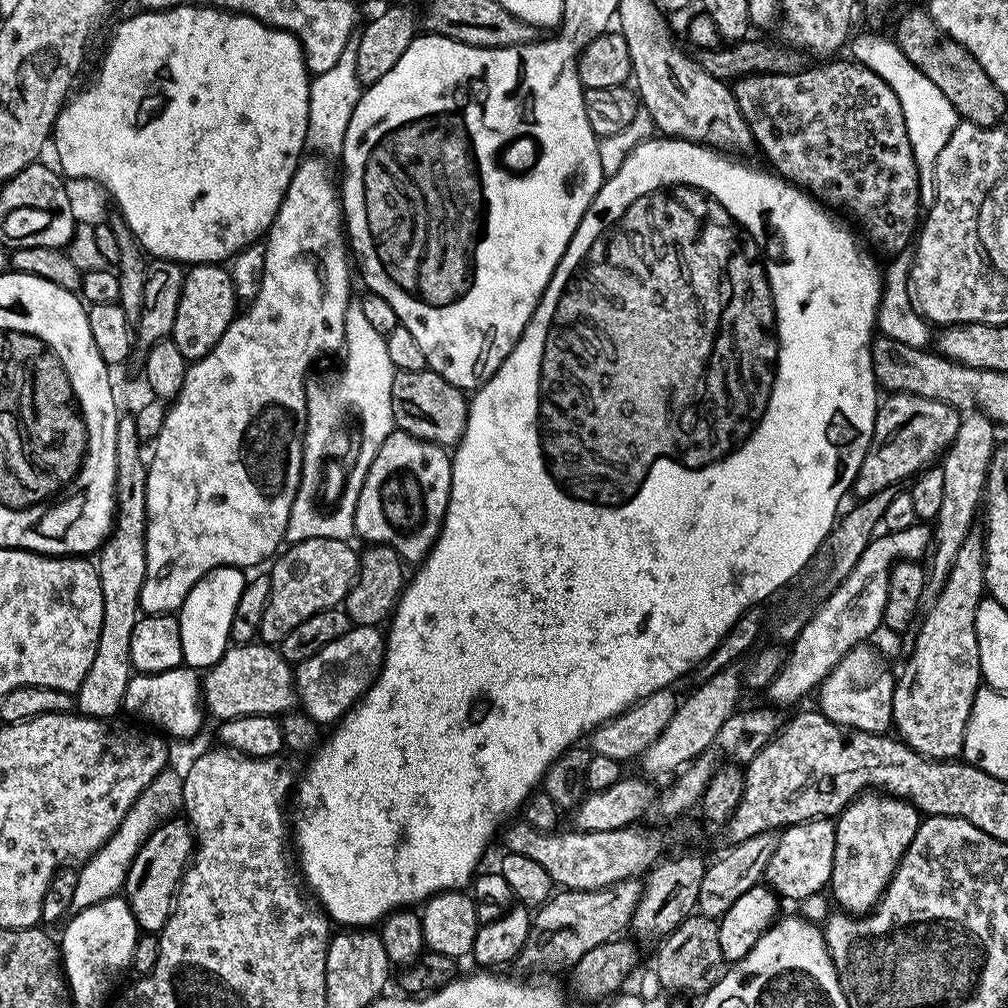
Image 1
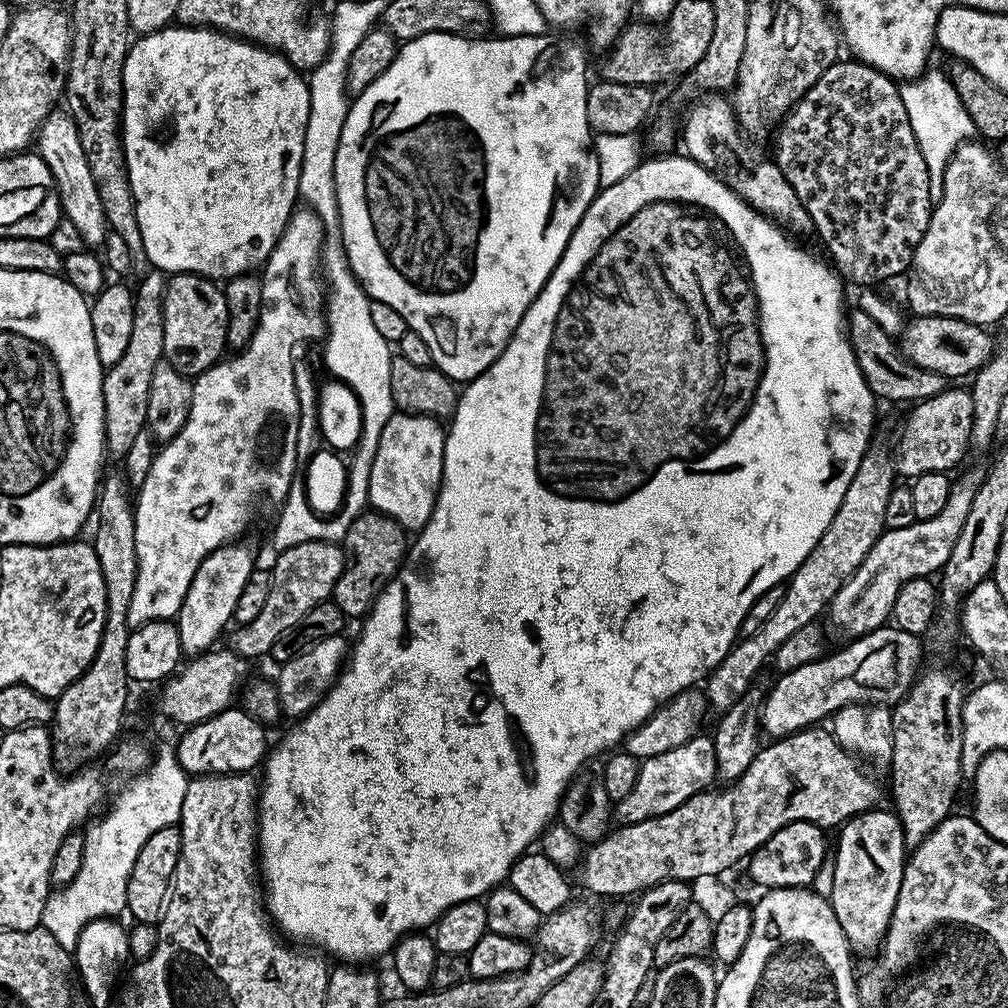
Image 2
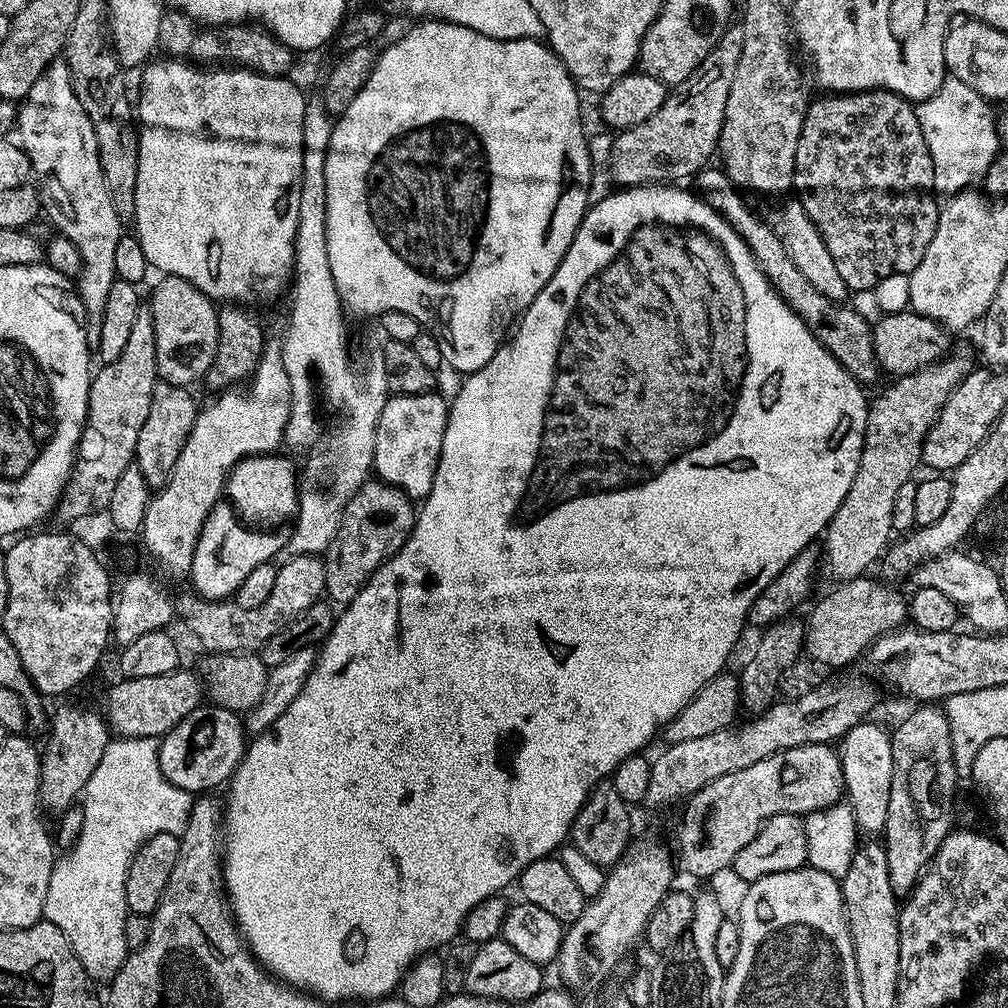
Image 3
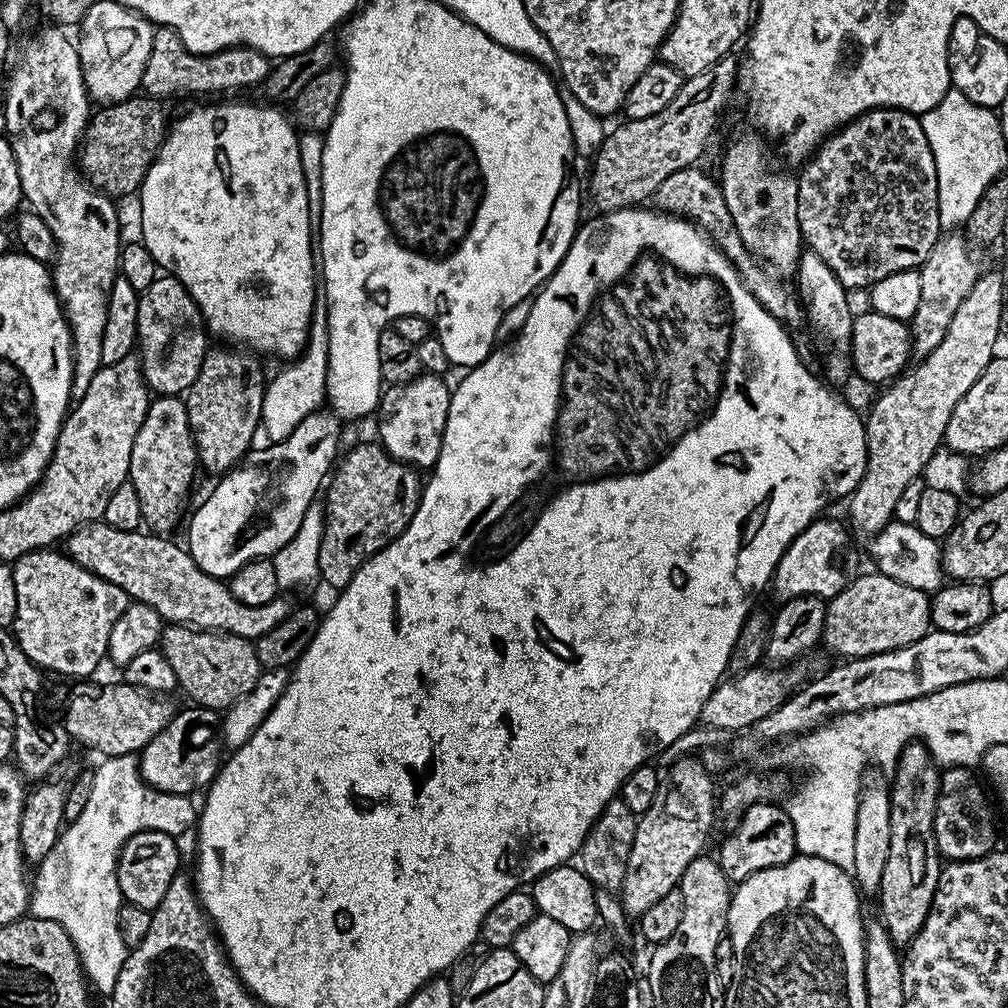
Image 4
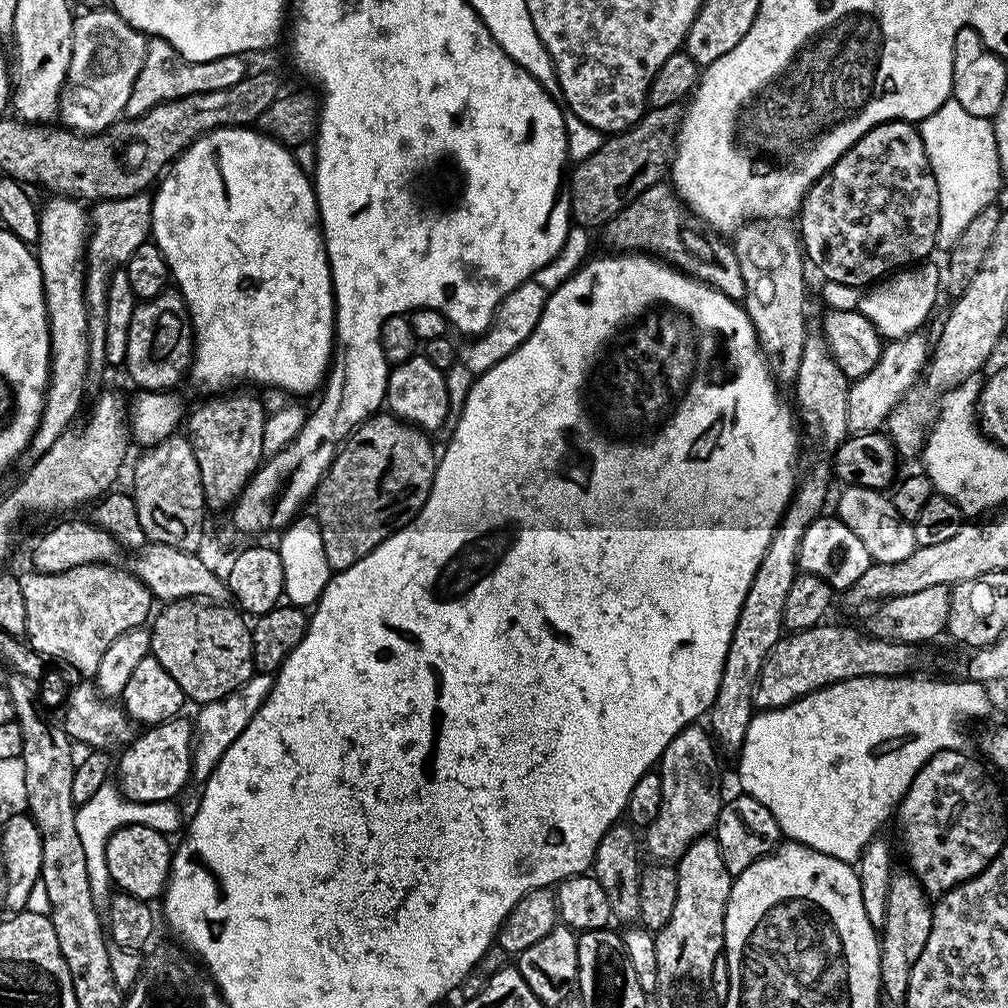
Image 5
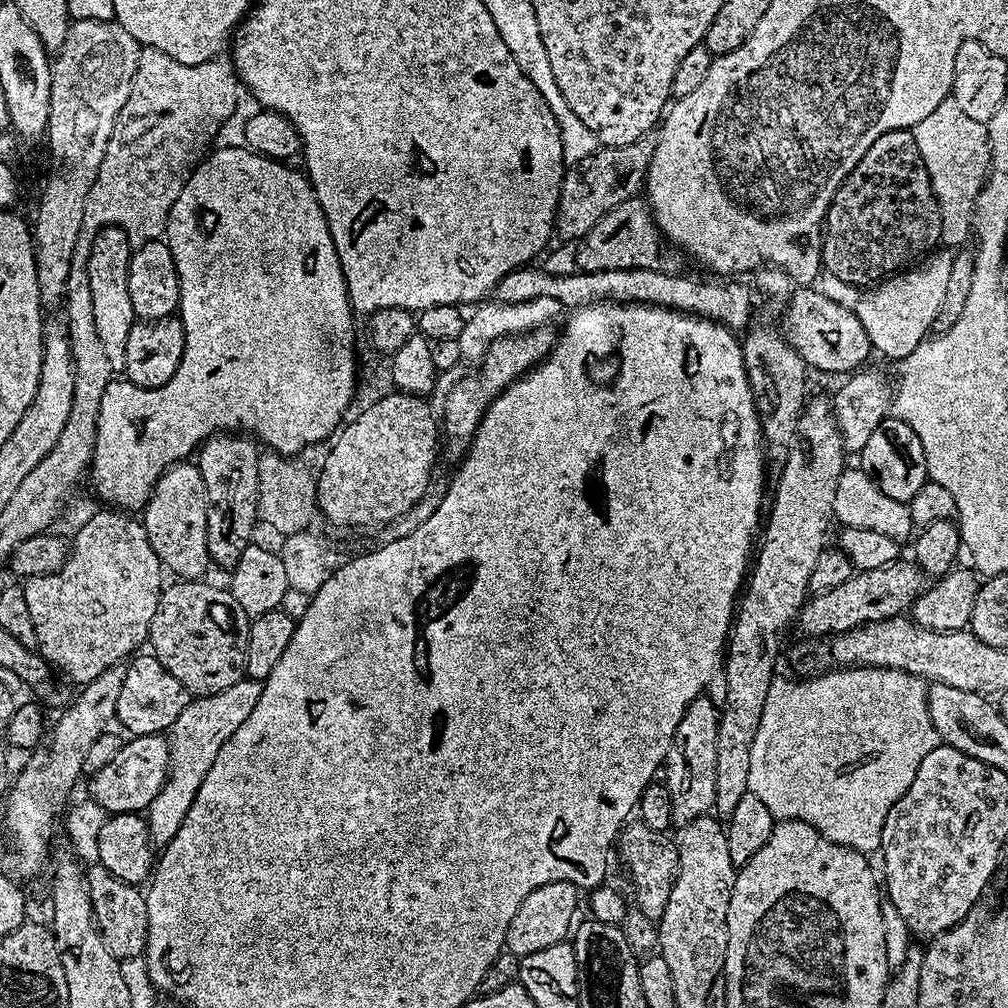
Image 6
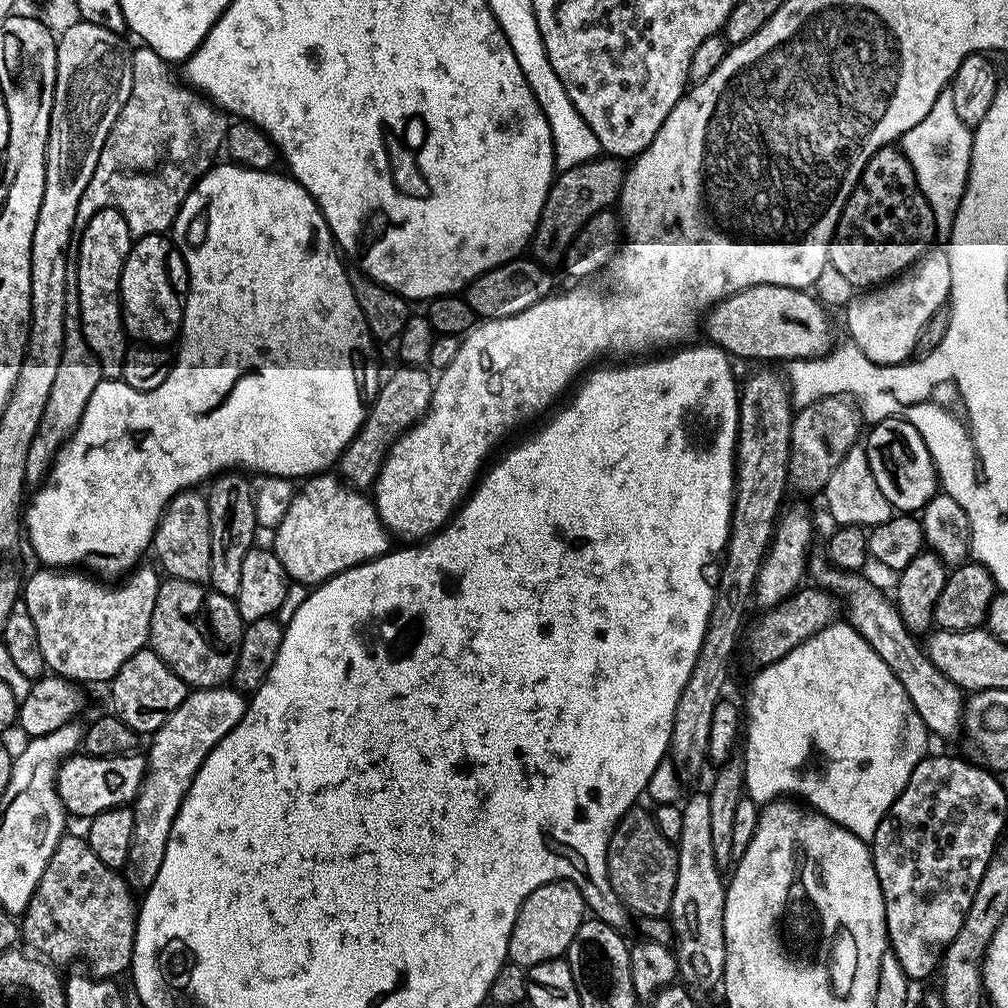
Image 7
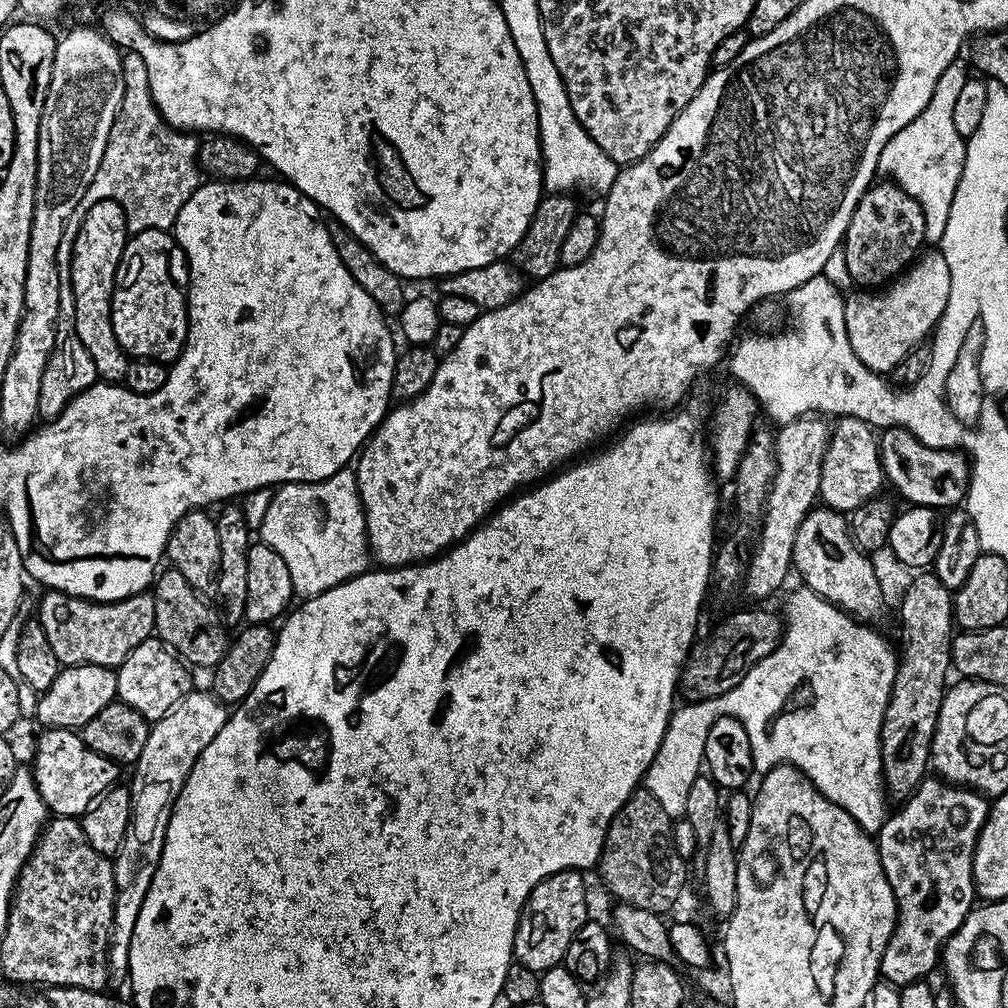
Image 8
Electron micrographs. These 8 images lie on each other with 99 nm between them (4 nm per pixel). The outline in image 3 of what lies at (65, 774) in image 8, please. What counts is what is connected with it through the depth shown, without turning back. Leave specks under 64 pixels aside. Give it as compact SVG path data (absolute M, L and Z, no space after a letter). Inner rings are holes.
M201 706L161 736L159 745L158 762L166 779L191 794L208 794L219 784L220 787L227 785L236 773L244 757L246 729L237 713L215 706Z

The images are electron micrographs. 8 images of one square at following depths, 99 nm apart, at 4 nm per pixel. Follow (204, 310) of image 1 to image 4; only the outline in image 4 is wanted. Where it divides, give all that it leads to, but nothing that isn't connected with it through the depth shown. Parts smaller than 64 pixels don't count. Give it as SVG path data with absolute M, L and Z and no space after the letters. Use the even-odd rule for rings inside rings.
M157 275L138 302L136 348L144 382L156 396L180 396L187 393L210 347L210 333L194 298L177 276Z

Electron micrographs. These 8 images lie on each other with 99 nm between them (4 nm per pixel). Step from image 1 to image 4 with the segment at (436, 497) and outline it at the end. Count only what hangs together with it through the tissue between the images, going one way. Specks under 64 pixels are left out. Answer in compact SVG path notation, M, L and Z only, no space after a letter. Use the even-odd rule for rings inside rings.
M421 374L405 384L387 385L378 396L379 443L393 458L417 470L435 468L442 450L452 397L452 388L446 381L444 376Z

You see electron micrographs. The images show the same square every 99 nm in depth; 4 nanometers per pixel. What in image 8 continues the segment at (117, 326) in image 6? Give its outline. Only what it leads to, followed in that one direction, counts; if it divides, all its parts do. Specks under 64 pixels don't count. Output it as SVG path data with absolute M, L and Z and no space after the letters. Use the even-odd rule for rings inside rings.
M117 200L94 202L84 215L78 234L72 237L72 293L74 294L74 322L82 346L90 353L97 377L104 382L122 382L126 378L130 359L124 347L114 338L112 325L112 291L116 285L116 271L130 233L122 206Z

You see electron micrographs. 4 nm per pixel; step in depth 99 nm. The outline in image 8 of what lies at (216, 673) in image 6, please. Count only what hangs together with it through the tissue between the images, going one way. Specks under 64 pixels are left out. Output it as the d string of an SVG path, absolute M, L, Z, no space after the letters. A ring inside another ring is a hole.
M171 566L165 567L155 577L151 594L154 598L155 635L189 665L197 664L205 670L215 668L230 643L229 633L224 633L226 625L219 611L211 603L208 605L201 593L192 588L186 578L182 578L178 569Z

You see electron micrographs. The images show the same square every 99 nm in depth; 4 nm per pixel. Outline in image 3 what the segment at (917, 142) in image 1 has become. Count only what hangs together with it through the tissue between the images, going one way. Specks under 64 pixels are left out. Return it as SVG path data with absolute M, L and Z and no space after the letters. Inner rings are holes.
M945 75L942 86L930 98L919 101L915 105L918 126L922 126L922 134L926 138L926 146L930 150L930 158L938 166L944 164L980 164L981 169L988 168L994 162L996 153L1001 151L1000 139L996 133L996 116L991 112L989 101L979 96L966 82L958 82L958 78Z

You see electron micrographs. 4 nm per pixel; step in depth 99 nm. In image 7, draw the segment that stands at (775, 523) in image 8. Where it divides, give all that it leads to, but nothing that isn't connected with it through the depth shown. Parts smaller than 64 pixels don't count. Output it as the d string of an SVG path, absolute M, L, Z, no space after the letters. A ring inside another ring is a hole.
M827 396L810 402L792 417L792 461L788 467L790 484L795 488L809 488L823 493L832 471L846 458L850 449L857 447L862 436L860 409L847 396Z

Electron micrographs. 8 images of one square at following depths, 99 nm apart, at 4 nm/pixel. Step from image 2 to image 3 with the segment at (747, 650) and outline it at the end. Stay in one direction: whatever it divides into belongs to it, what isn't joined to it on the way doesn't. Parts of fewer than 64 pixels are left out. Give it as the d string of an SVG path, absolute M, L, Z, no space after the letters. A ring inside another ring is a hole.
M949 354L943 360L938 360L922 370L893 379L892 385L885 392L878 393L876 400L874 396L874 399L869 403L864 445L858 462L858 470L854 474L854 482L850 482L850 490L846 490L846 498L842 498L842 506L838 506L834 518L828 523L822 536L822 541L824 540L822 560L826 568L828 564L829 574L837 576L835 578L837 581L853 580L855 576L865 575L869 571L867 568L879 556L881 559L885 555L894 536L892 527L894 498L898 495L898 490L902 490L903 484L907 480L913 479L914 473L912 471L915 470L916 464L918 466L921 463L927 432L932 429L932 423L938 418L946 398L950 398L952 391L959 386L969 371L970 365L968 365L966 357Z

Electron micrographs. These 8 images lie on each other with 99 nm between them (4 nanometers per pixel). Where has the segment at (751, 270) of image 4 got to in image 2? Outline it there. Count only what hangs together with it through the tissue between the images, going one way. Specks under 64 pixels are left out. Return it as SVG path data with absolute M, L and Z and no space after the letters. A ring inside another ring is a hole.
M859 310L853 311L850 316L850 339L852 349L856 355L858 366L862 370L862 378L870 386L873 397L877 401L893 400L896 404L907 405L909 402L929 400L938 394L942 394L946 387L946 377L934 370L920 368L914 362L910 362L900 351L899 343L870 318L870 314Z

